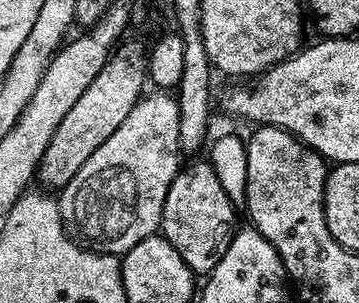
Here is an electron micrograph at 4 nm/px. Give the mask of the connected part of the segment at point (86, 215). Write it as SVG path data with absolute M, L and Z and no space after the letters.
M169 93L146 94L138 99L131 109L127 121L83 161L83 169L71 177L67 186L61 188L57 204L61 224L74 243L87 251L98 251L101 255L126 255L139 241L158 234L161 226L164 198L177 172L183 166L183 152L179 141L179 117L181 110L176 98Z

